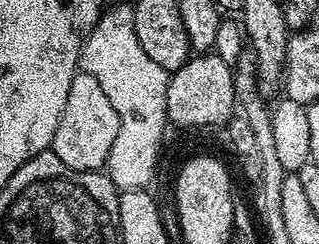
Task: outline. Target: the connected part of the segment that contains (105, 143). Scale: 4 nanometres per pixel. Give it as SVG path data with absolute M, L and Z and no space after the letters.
M78 71L72 78L67 104L53 137L52 151L63 164L75 171L102 169L109 159L111 146L119 132L119 118L111 100L104 95L103 88L95 76Z

